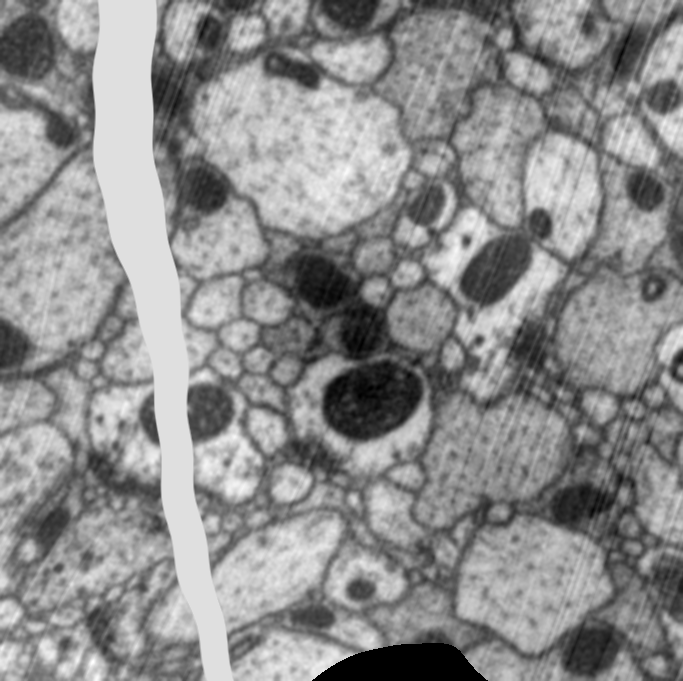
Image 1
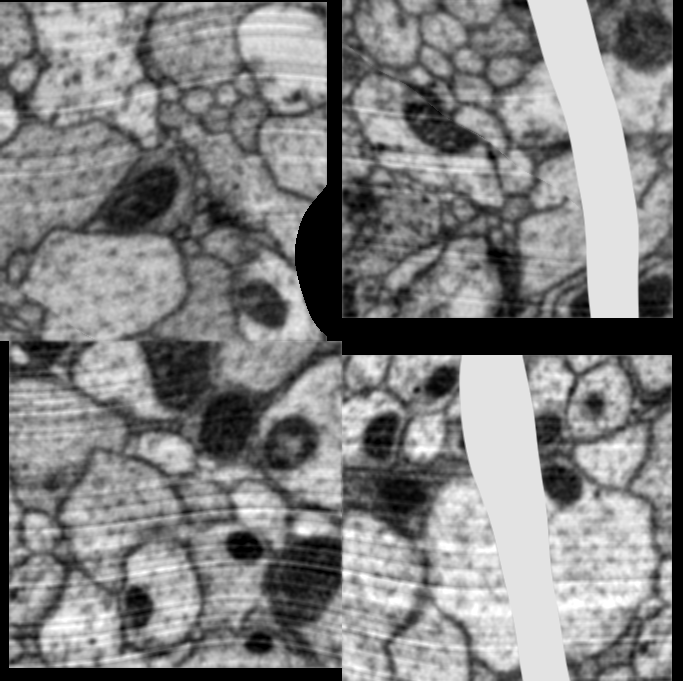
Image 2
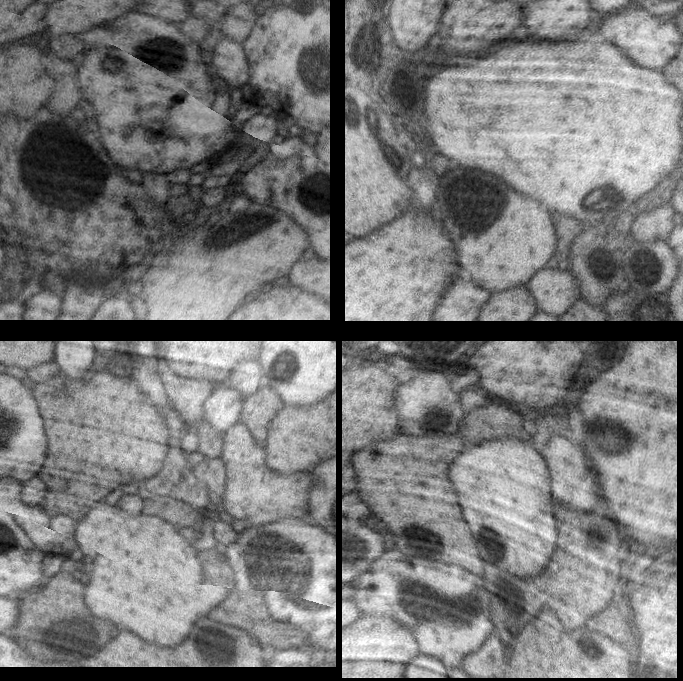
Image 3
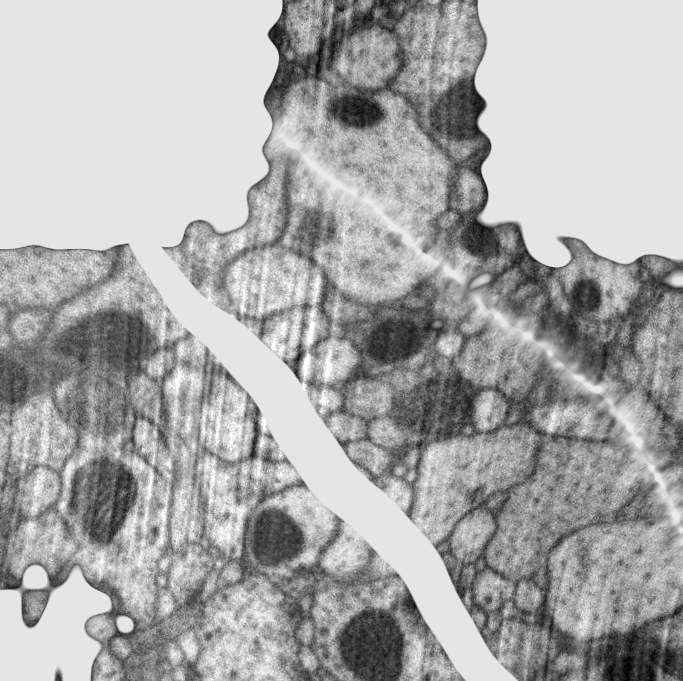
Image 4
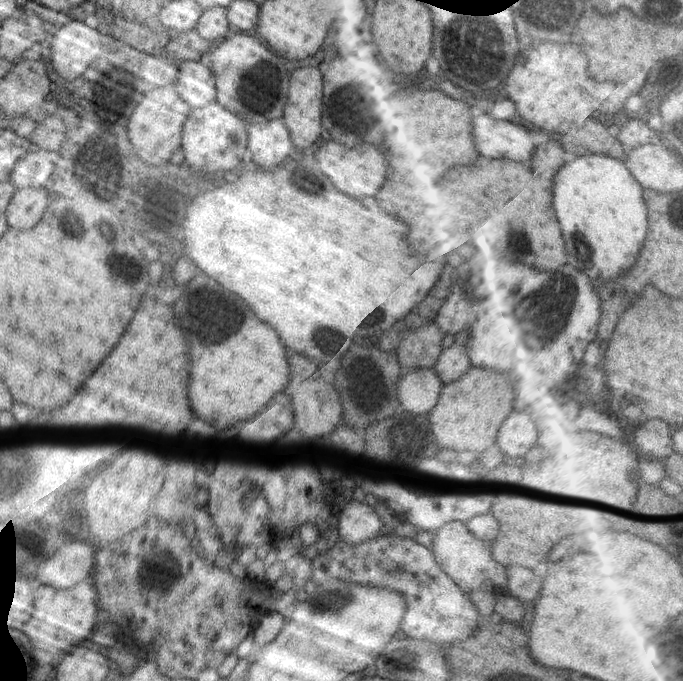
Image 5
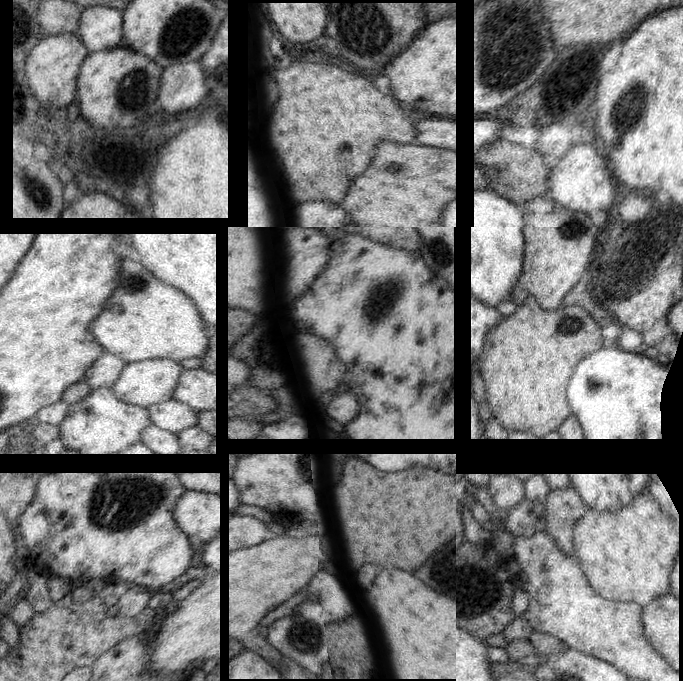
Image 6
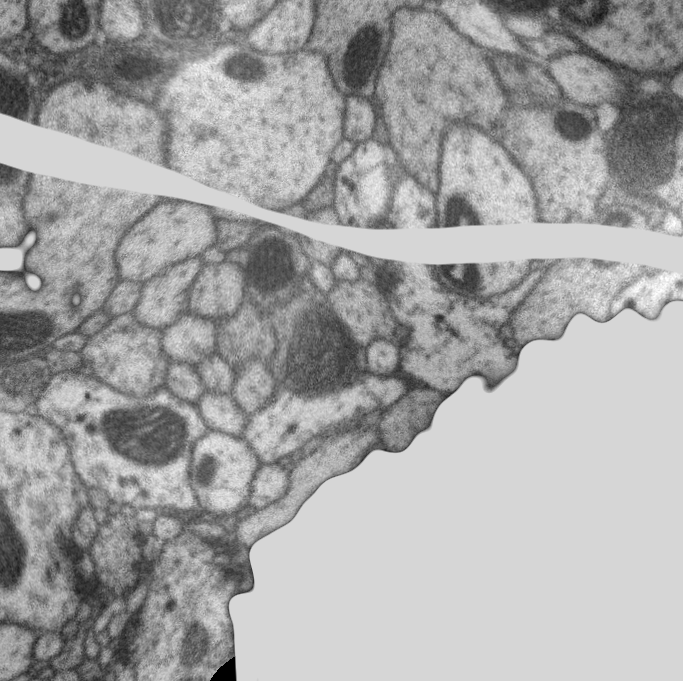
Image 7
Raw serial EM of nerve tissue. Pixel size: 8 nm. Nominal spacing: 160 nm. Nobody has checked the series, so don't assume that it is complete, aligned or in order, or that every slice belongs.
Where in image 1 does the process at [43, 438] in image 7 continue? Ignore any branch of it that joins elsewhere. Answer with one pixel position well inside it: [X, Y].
[23, 470]

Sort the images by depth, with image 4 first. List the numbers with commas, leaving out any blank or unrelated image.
4, 7, 2, 6, 1, 5, 3

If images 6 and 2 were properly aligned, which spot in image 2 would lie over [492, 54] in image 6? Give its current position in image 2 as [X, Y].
[171, 368]

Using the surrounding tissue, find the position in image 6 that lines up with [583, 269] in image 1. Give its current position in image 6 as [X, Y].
[499, 292]

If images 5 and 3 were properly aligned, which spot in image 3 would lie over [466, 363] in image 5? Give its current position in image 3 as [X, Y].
[370, 614]

